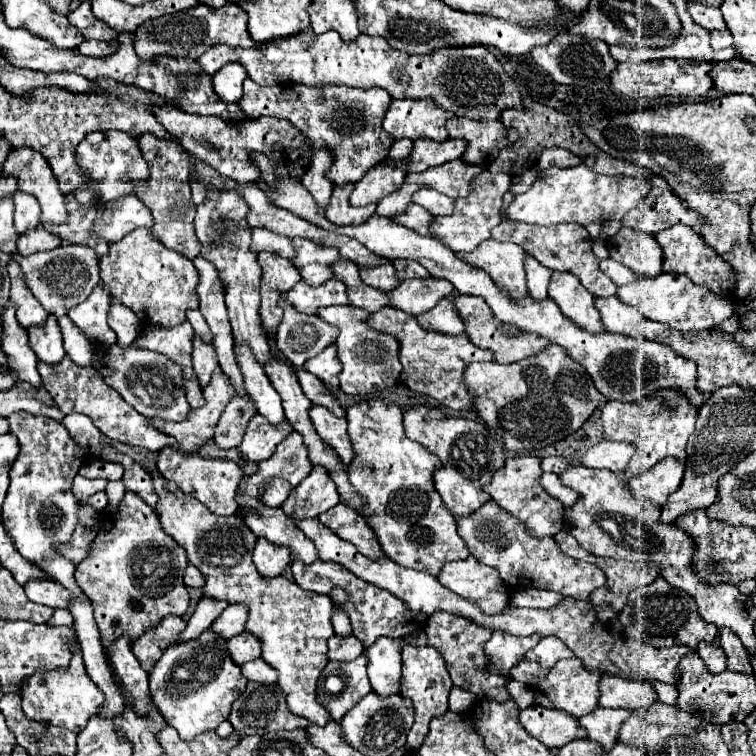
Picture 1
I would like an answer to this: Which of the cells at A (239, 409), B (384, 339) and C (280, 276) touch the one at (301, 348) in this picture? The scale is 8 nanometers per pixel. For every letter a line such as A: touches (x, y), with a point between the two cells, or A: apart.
A: apart
B: touches (330, 324)
C: touches (281, 312)

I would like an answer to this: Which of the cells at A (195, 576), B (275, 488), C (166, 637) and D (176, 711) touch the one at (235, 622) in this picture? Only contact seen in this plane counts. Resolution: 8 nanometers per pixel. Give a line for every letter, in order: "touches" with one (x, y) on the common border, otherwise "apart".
A: apart
B: apart
C: apart
D: touches (218, 634)

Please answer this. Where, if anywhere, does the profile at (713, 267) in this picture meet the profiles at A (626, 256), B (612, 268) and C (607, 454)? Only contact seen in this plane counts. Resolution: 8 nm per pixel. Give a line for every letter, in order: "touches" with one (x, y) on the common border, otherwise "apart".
A: touches (661, 252)
B: apart
C: apart

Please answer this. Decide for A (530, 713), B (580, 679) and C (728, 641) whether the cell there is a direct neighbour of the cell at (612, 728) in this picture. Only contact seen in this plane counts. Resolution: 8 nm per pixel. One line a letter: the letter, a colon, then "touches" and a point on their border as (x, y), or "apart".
A: touches (583, 727)
B: touches (588, 713)
C: apart

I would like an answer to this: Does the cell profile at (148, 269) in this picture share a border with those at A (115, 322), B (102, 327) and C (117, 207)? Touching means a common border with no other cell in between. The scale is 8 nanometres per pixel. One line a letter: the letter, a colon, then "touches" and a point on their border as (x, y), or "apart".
A: touches (130, 309)
B: touches (107, 289)
C: touches (128, 233)

